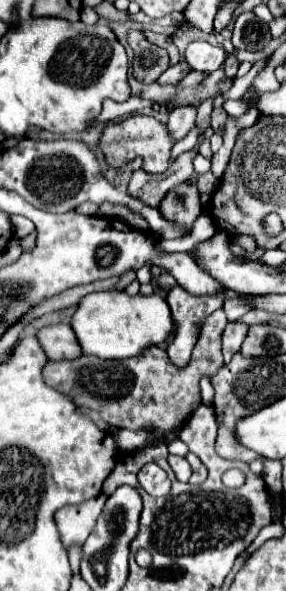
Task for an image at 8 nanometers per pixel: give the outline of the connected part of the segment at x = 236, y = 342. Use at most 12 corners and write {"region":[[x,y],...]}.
{"region":[[227,323],[223,331],[225,363],[241,349],[247,323]]}

